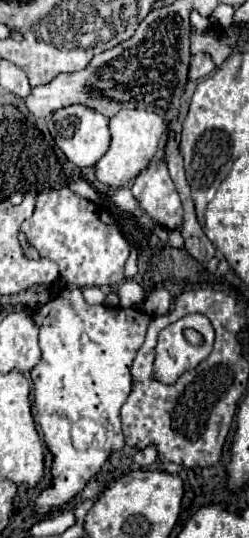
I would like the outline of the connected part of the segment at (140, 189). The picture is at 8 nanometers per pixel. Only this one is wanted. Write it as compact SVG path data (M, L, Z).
M153 160L133 180L133 194L157 224L169 230L181 226L183 208L165 160Z

